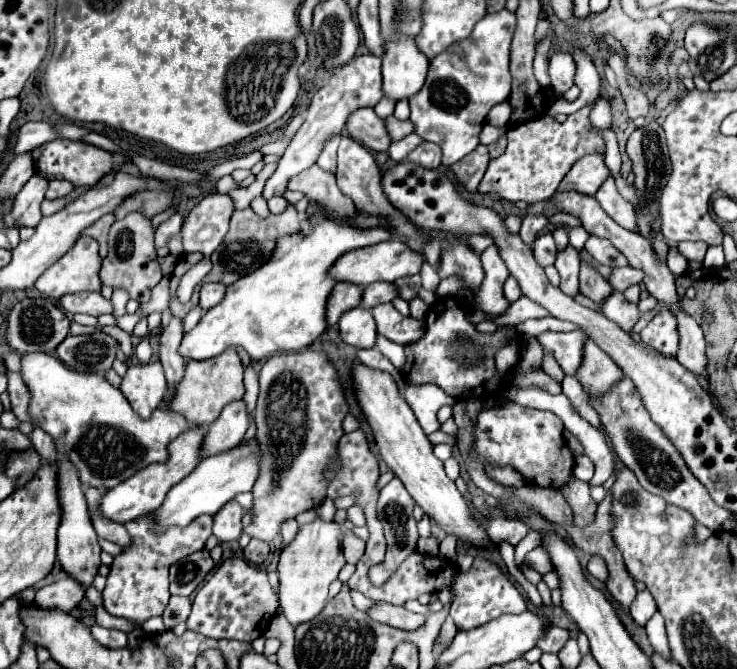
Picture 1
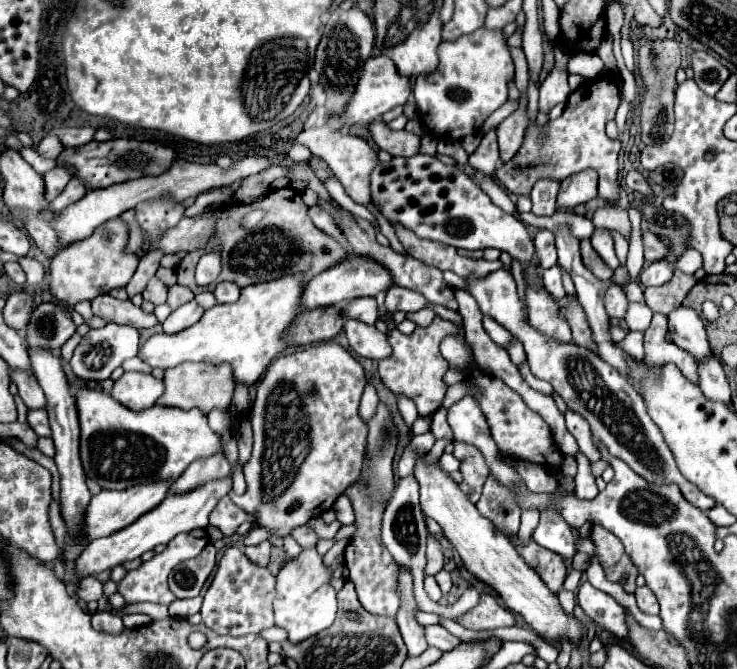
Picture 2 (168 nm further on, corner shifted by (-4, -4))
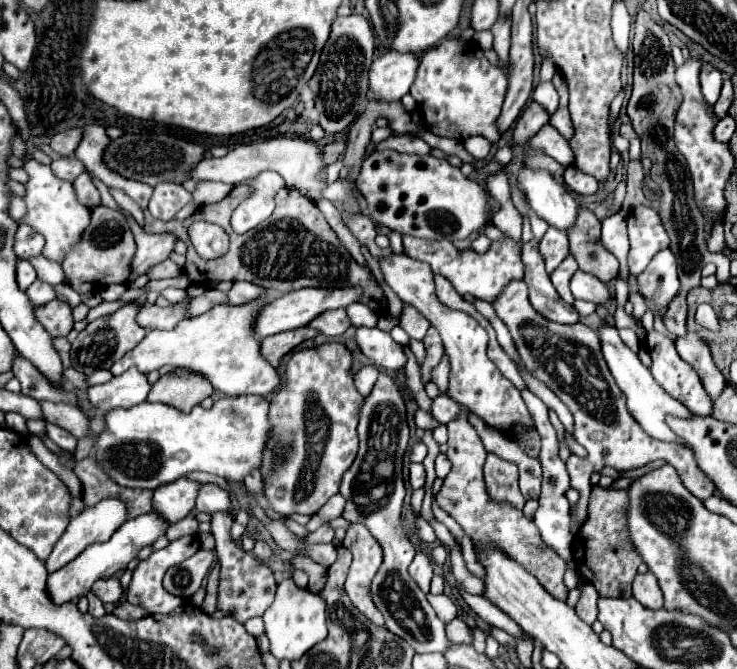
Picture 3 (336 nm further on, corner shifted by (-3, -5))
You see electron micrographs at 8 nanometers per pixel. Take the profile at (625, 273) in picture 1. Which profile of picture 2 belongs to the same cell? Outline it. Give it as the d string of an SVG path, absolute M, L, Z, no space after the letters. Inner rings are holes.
M654 261L640 273L642 285L664 285L672 277L672 265L668 261Z

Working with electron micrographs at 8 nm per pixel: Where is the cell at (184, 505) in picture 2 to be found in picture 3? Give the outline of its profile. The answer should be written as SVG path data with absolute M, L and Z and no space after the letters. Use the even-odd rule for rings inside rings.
M153 512L127 520L107 542L103 542L103 544L91 544L85 552L81 552L67 566L63 566L61 570L49 574L49 578L47 578L47 592L51 594L53 602L57 606L61 606L61 604L71 602L75 598L81 598L81 596L87 594L87 590L91 590L91 586L93 586L95 580L107 578L107 576L115 576L117 572L125 570L127 564L139 554L141 548L153 544L159 536L165 534L167 526L169 526L169 522L163 520L159 514L153 514Z

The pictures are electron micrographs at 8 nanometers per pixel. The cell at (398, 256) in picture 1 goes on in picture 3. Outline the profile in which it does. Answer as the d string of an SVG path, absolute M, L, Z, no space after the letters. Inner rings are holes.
M303 288L303 290L295 290L291 294L283 294L279 298L269 300L259 314L255 316L257 326L255 326L255 338L267 338L273 336L277 332L287 332L287 330L295 330L301 326L307 326L315 316L319 316L325 310L333 310L333 308L345 308L353 302L357 302L361 296L359 288L351 288L351 290L325 290L325 288Z

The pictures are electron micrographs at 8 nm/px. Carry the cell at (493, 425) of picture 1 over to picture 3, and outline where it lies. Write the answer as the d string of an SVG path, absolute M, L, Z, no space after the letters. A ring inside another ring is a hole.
M391 254L389 258L381 260L381 270L385 282L393 288L393 292L407 304L413 304L433 328L439 330L445 354L451 358L451 374L449 374L449 396L465 404L471 412L475 412L481 420L491 424L501 432L511 432L513 424L521 424L523 428L533 426L533 418L519 394L519 390L499 374L499 368L487 358L487 332L465 312L451 310L443 306L435 298L435 284L433 284L433 270L425 262L413 260L407 254Z

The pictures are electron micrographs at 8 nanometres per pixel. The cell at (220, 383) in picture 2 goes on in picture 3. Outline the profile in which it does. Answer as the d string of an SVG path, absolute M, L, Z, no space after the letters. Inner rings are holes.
M175 370L171 374L161 376L147 396L147 402L161 402L167 406L173 406L181 412L189 412L195 404L199 404L203 398L213 394L213 386L187 370Z

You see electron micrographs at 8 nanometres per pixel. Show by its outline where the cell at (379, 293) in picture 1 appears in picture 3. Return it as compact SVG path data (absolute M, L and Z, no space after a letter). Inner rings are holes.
M343 308L339 310L327 310L323 314L319 314L319 318L313 318L309 322L309 328L325 334L325 336L339 336L343 334L347 328L351 326L347 314Z

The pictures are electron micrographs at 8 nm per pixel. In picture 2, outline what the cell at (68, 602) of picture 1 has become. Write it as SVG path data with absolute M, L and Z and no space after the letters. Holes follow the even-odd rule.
M84 577L76 581L76 597L82 599L84 603L98 601L102 597L102 583L94 577Z

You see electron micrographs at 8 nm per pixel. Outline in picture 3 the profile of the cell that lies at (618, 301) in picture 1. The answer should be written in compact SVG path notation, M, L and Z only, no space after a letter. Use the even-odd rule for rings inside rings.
M577 270L571 278L571 292L577 300L589 300L595 304L603 304L609 300L609 290L607 286L597 280L595 276Z

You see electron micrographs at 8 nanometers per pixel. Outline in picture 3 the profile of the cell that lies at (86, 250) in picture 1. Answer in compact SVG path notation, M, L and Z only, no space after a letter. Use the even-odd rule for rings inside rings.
M97 206L93 210L91 226L83 232L81 242L63 260L63 270L67 276L65 282L79 294L99 292L105 286L109 286L111 282L123 284L129 274L133 254L135 254L135 240L127 226L125 216L107 206Z

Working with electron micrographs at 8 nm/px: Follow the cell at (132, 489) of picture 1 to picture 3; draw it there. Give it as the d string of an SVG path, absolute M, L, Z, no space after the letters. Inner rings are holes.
M107 498L101 500L97 506L93 508L85 508L77 518L71 518L65 534L59 538L59 542L55 544L51 556L45 560L45 568L47 572L55 572L59 568L63 568L65 564L69 564L71 560L75 560L87 546L95 544L95 542L105 542L111 538L111 534L127 520L127 508L121 500L117 498Z

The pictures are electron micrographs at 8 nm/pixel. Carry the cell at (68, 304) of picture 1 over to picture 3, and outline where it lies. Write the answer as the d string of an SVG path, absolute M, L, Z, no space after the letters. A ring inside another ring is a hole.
M145 304L137 316L139 316L137 322L147 330L153 330L153 328L173 330L181 320L189 318L189 312L187 312L187 304L173 304L167 308Z

